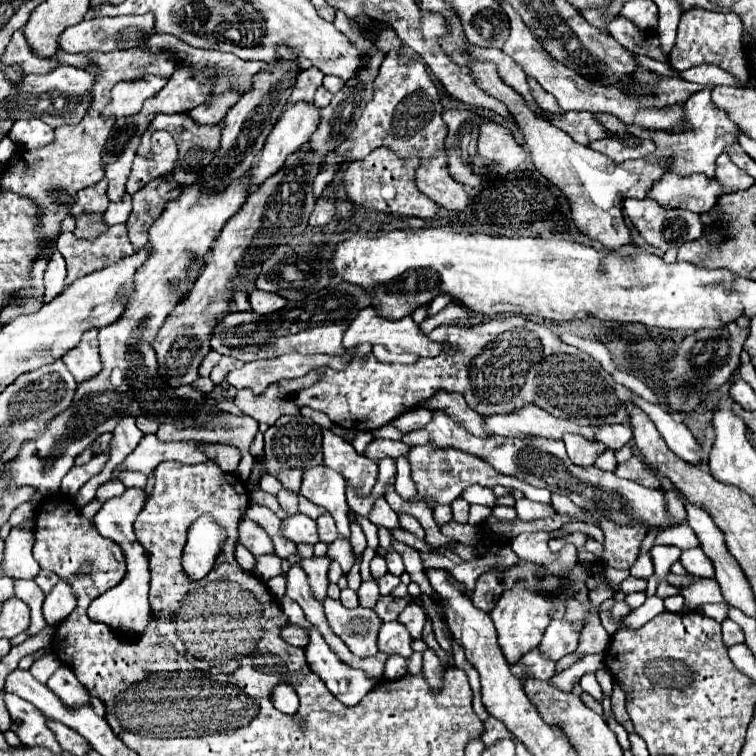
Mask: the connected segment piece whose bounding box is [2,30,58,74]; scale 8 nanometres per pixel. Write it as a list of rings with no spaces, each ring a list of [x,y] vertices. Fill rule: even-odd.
[[[14,32],[4,56],[2,64],[20,64],[24,72],[36,72],[36,74],[48,74],[48,70],[54,70],[58,66],[56,58],[36,58],[32,50],[28,50],[28,42],[24,38],[24,32]]]

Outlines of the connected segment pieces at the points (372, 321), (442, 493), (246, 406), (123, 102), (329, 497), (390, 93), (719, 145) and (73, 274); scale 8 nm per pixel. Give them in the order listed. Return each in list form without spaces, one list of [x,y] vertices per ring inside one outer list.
[[[372,308],[360,310],[358,318],[348,326],[348,330],[346,330],[346,334],[344,334],[344,348],[346,348],[346,350],[348,350],[348,348],[354,348],[354,346],[358,346],[358,344],[362,344],[362,342],[368,342],[368,344],[372,344],[372,346],[374,346],[374,344],[382,344],[382,346],[386,346],[390,352],[396,352],[396,354],[400,354],[400,352],[414,352],[414,354],[418,354],[418,356],[436,356],[436,354],[448,350],[448,344],[432,342],[432,340],[428,338],[428,334],[424,334],[424,332],[420,330],[420,324],[416,324],[416,322],[412,320],[410,314],[408,314],[408,318],[400,318],[400,322],[392,322],[390,318],[380,318],[380,314],[376,314],[376,310],[372,310]]]
[[[424,444],[424,446],[412,446],[412,450],[408,452],[408,462],[412,466],[412,480],[416,484],[418,496],[414,496],[410,502],[434,502],[434,504],[450,504],[456,498],[462,496],[462,492],[472,486],[472,484],[480,484],[480,486],[508,486],[514,490],[522,490],[526,498],[536,500],[536,502],[551,504],[551,492],[546,488],[538,488],[520,482],[520,478],[512,478],[506,474],[496,472],[492,466],[488,466],[488,462],[484,462],[482,458],[476,458],[474,454],[456,450],[456,448],[438,448],[432,444]]]
[[[278,384],[268,386],[268,390],[260,396],[252,394],[250,390],[238,390],[234,404],[240,412],[268,426],[272,426],[284,414],[300,414],[300,408],[294,404],[292,398],[278,390]]]
[[[144,76],[138,80],[118,82],[112,88],[112,102],[106,106],[104,116],[114,118],[114,116],[138,114],[142,102],[150,96],[156,96],[166,86],[166,82],[168,78],[160,78],[160,76]]]
[[[316,466],[306,470],[300,494],[310,502],[326,508],[336,522],[338,536],[350,538],[350,530],[348,530],[350,508],[346,504],[346,480],[338,472],[326,466]]]
[[[386,56],[374,82],[374,96],[366,104],[354,132],[336,148],[338,154],[348,160],[358,160],[368,156],[374,148],[386,146],[400,158],[420,158],[420,168],[416,168],[416,186],[432,198],[438,206],[446,210],[464,210],[470,204],[464,186],[456,182],[446,170],[446,124],[442,120],[440,94],[430,80],[426,68],[418,62],[404,62],[400,56]]]
[[[706,86],[704,90],[692,94],[688,102],[684,104],[684,114],[688,114],[688,124],[692,130],[688,134],[658,134],[658,130],[640,130],[640,126],[628,126],[628,132],[638,136],[638,138],[650,138],[656,144],[656,150],[648,156],[650,162],[656,162],[656,158],[672,158],[672,172],[688,176],[688,174],[706,174],[708,178],[715,177],[716,158],[724,152],[726,146],[736,142],[738,138],[738,126],[730,122],[724,110],[718,110],[710,102],[710,88]]]
[[[126,224],[110,226],[94,242],[78,240],[72,232],[64,232],[56,240],[56,248],[60,250],[68,266],[66,286],[70,286],[76,278],[82,278],[120,258],[134,254],[134,246],[130,244],[126,234]]]

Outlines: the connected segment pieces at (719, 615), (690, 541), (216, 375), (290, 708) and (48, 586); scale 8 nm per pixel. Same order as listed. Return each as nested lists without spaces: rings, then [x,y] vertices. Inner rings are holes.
[[[722,602],[722,604],[702,604],[702,606],[698,608],[698,612],[714,618],[716,622],[722,622],[722,620],[726,620],[728,604],[726,604],[726,602]]]
[[[680,524],[676,528],[668,528],[668,530],[658,532],[656,544],[672,544],[672,546],[678,546],[682,550],[688,550],[688,548],[700,546],[700,540],[696,538],[694,530],[688,524]]]
[[[222,356],[222,360],[214,366],[214,370],[212,370],[212,374],[210,374],[210,380],[212,380],[214,384],[222,384],[224,378],[226,378],[232,370],[236,370],[236,368],[240,368],[240,366],[242,366],[240,360],[230,358],[230,356]]]
[[[278,684],[272,690],[272,704],[284,714],[296,714],[296,710],[298,710],[298,696],[292,690],[290,684]]]
[[[42,570],[34,582],[42,588],[44,594],[50,594],[52,588],[58,584],[58,576],[56,576],[54,572],[44,572],[44,570]]]

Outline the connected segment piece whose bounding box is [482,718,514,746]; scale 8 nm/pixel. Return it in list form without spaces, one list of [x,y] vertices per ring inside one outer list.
[[[486,718],[484,720],[484,734],[482,734],[482,742],[486,744],[486,746],[490,746],[490,744],[494,744],[496,740],[500,740],[500,738],[514,738],[508,730],[506,730],[506,726],[502,724],[502,722],[498,722],[496,718]]]

